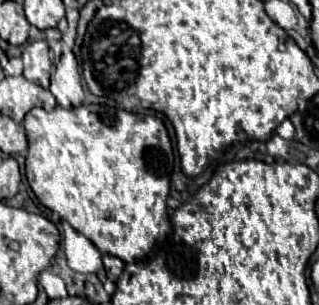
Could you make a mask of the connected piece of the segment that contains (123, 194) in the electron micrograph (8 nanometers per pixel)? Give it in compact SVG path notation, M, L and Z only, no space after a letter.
M83 104L83 106L77 106L77 108L69 108L69 110L61 108L61 106L55 106L51 112L45 112L43 108L33 108L33 110L27 112L27 116L23 120L23 126L25 126L25 132L27 132L27 140L29 140L29 154L27 154L27 162L25 162L25 176L29 180L31 190L35 192L35 196L39 198L39 202L43 206L47 206L49 210L57 212L77 232L87 236L103 254L117 256L123 262L139 262L151 252L151 248L155 247L159 234L169 234L171 232L172 224L169 222L169 214L167 214L167 196L169 196L169 182L171 182L175 158L173 158L171 138L169 138L167 128L165 128L161 118L139 116L139 114L127 112L127 110L119 108L119 106Z

